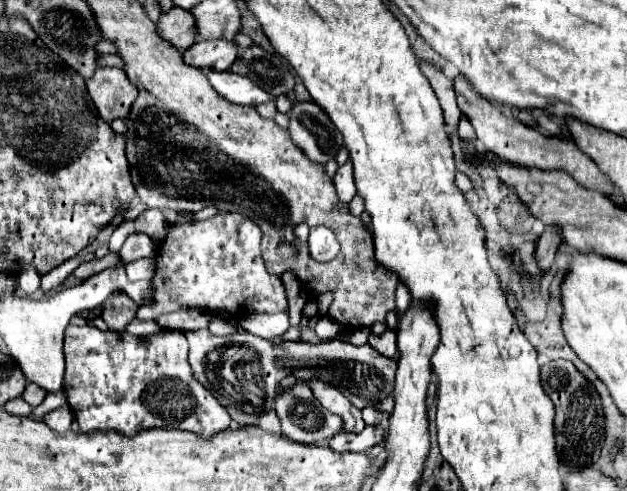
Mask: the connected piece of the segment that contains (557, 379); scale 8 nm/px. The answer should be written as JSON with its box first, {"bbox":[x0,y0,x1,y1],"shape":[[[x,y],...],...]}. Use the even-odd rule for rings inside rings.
{"bbox":[540,360,606,472],"shape":[[[554,360],[542,366],[540,380],[542,380],[542,388],[556,406],[554,428],[556,428],[556,444],[560,446],[558,448],[560,462],[570,472],[578,472],[592,466],[600,456],[604,444],[604,432],[606,432],[604,410],[596,388],[584,378],[584,374],[578,372],[578,368],[572,362],[566,360]]]}

